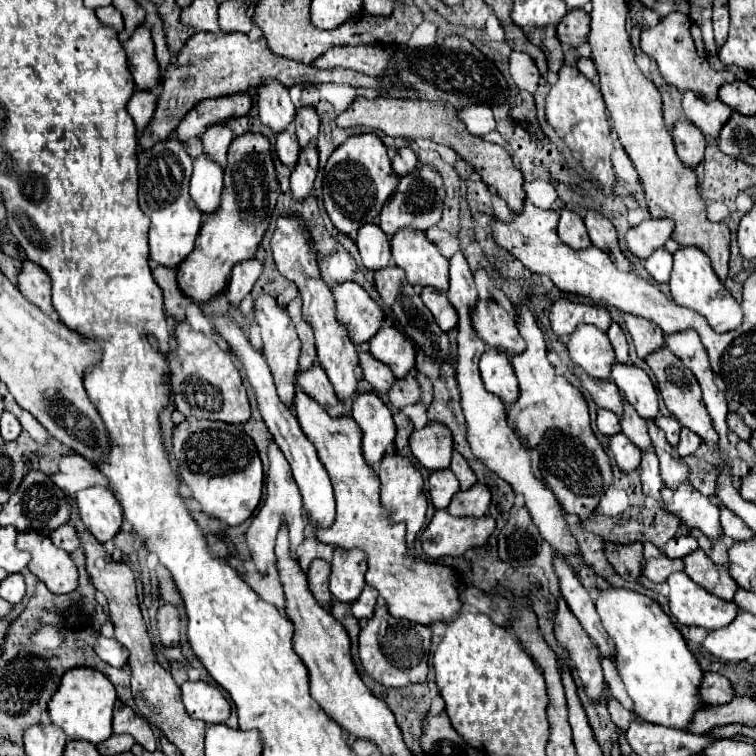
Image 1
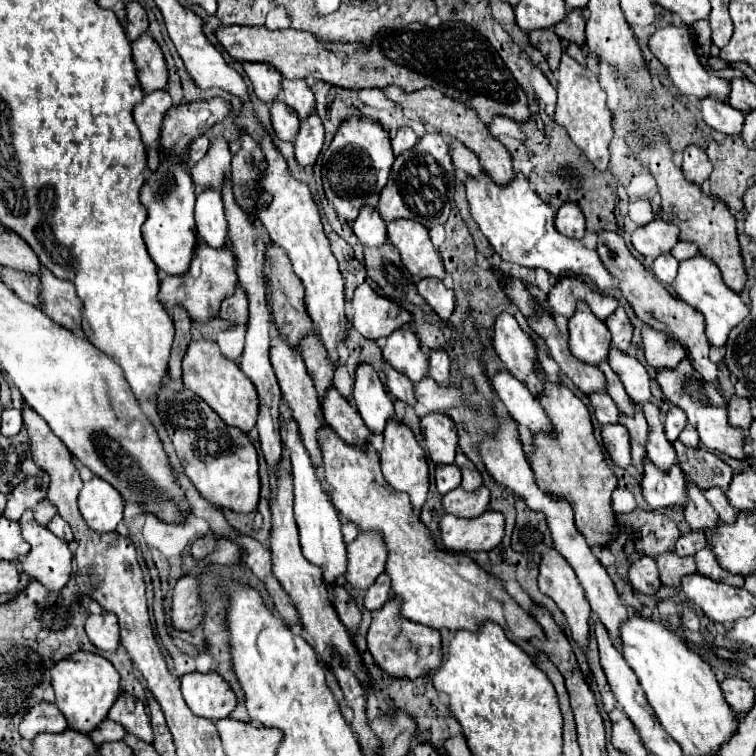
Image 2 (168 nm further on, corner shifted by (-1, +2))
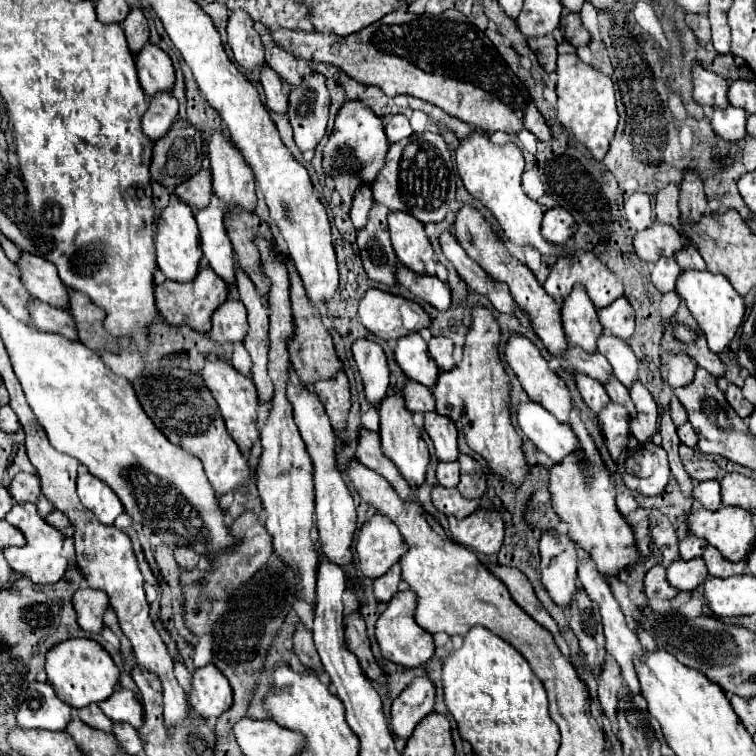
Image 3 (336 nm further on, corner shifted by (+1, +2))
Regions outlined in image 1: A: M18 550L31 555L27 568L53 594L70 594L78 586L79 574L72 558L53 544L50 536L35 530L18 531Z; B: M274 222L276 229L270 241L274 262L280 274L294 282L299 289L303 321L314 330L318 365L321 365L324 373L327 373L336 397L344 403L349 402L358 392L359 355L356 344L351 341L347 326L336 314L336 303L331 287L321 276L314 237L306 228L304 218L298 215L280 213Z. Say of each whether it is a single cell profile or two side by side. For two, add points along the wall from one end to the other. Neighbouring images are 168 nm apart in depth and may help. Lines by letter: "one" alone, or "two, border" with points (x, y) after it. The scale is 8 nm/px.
A: one
B: one

